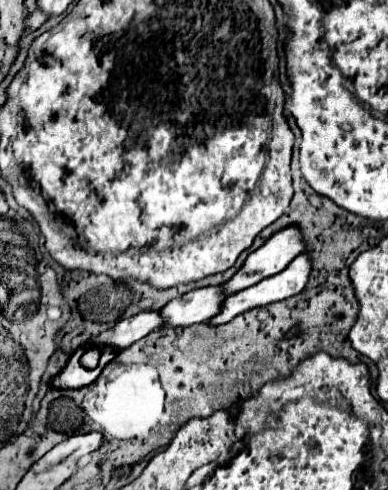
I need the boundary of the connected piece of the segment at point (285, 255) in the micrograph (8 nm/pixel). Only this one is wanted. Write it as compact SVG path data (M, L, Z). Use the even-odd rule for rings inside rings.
M289 226L285 230L279 230L273 234L261 248L249 254L243 268L223 286L229 290L229 294L245 290L263 278L275 276L281 270L289 266L293 258L297 258L301 252L305 252L305 240L297 226Z

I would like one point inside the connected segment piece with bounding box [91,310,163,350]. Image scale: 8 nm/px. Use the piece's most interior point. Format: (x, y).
(126, 332)

